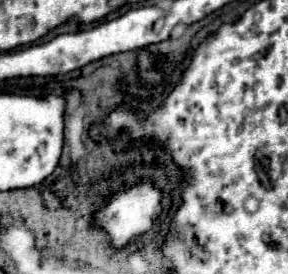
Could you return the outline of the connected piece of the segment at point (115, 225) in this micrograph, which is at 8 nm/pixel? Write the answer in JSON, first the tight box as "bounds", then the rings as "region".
{"bounds":[97,184,161,250],"region":[[[137,184],[125,192],[117,194],[115,200],[105,204],[105,208],[97,214],[97,222],[101,228],[105,228],[111,234],[113,250],[119,250],[127,242],[137,238],[139,234],[147,232],[151,228],[153,220],[159,216],[159,212],[161,212],[161,192],[151,184]]]}

